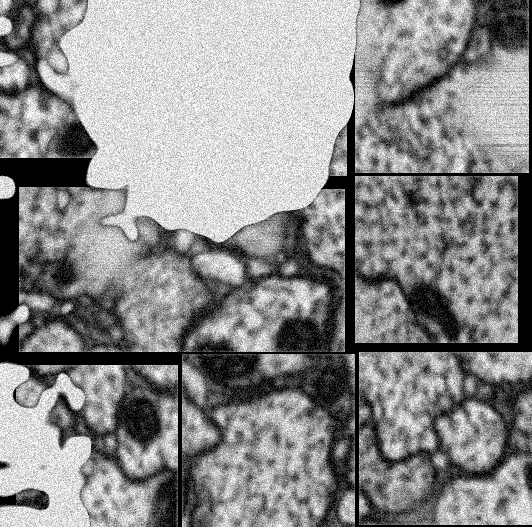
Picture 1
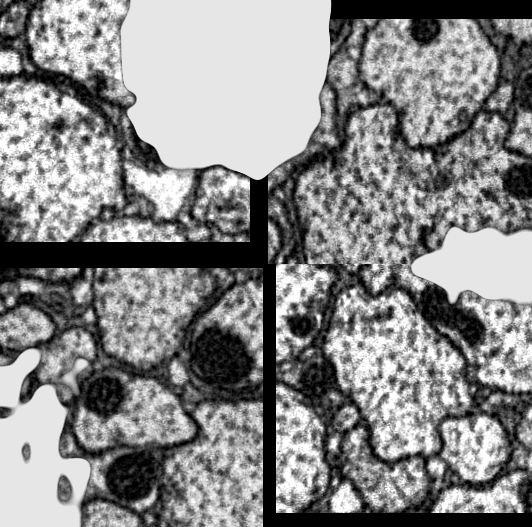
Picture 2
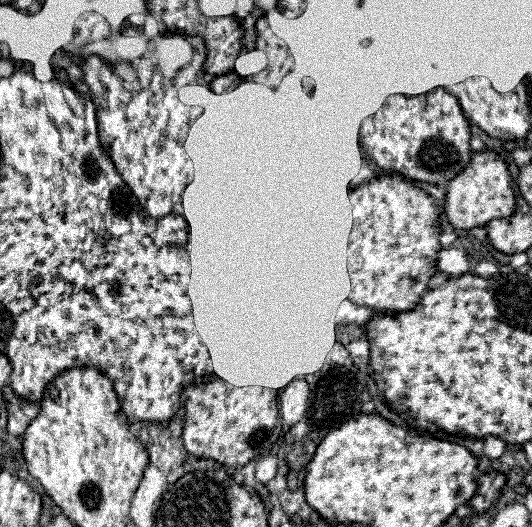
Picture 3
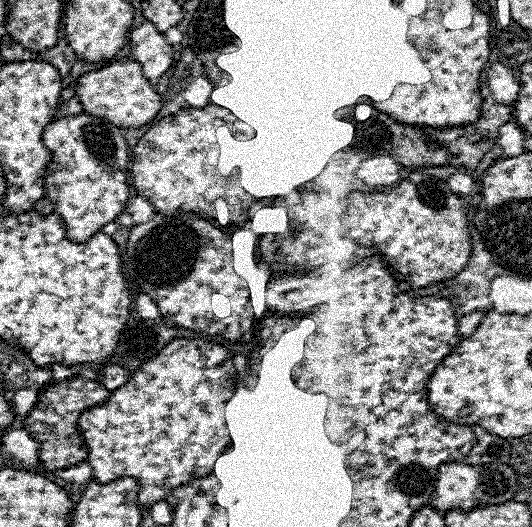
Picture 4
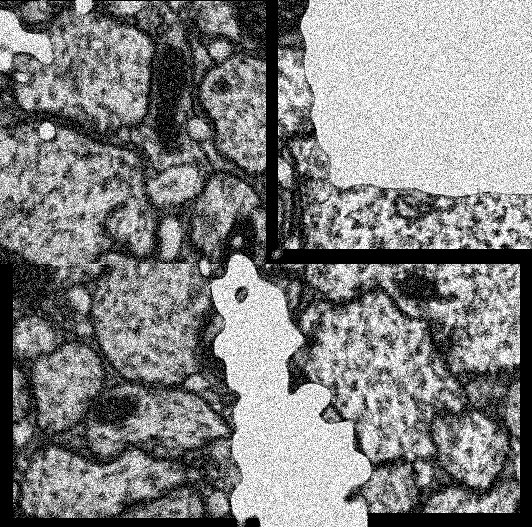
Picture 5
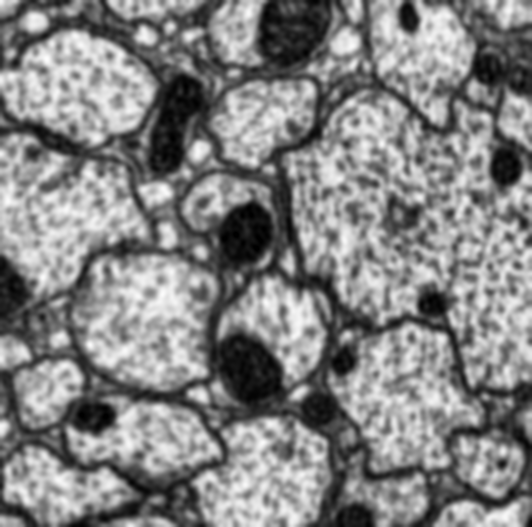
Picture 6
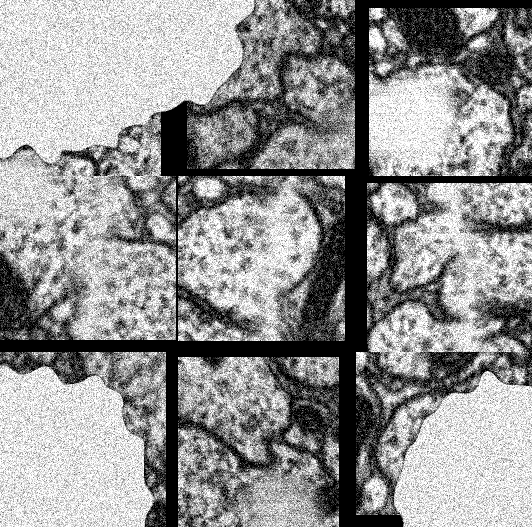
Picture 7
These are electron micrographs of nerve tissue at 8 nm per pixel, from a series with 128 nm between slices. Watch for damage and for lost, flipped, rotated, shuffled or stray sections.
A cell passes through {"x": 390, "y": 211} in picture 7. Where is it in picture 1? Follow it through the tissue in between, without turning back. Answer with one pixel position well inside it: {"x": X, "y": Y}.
{"x": 54, "y": 347}

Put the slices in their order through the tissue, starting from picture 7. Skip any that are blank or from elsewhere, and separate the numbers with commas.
7, 6, 5, 4, 3, 2, 1

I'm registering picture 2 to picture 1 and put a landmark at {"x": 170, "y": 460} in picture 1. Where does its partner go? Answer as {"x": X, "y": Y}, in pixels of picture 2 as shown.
{"x": 131, "y": 430}

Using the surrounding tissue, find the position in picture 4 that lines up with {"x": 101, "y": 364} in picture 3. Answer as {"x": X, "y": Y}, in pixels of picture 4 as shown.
{"x": 420, "y": 377}

